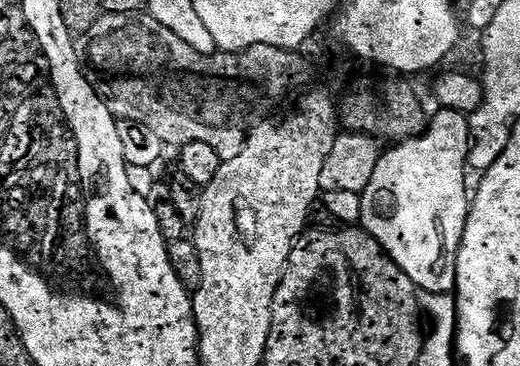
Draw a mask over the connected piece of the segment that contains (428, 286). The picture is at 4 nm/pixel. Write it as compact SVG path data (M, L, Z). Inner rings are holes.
M440 108L437 116L427 121L426 127L419 136L409 136L408 139L402 140L391 145L389 152L385 151L381 155L378 166L374 166L374 175L371 176L366 190L360 193L360 205L362 214L360 215L360 224L365 232L371 234L375 240L381 244L388 253L388 257L396 263L399 268L407 274L410 282L415 284L420 292L433 292L434 294L452 294L456 291L456 259L458 250L462 242L464 227L468 221L468 210L470 207L470 188L464 185L464 172L468 163L468 145L470 137L468 135L469 117L462 112L455 112L452 108Z

